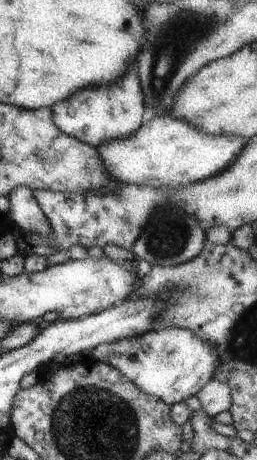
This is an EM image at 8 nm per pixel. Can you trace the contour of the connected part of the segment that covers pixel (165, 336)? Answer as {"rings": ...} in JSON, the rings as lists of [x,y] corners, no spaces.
{"rings":[[[180,328],[150,330],[128,339],[100,343],[92,350],[92,357],[89,359],[115,367],[135,383],[140,391],[169,406],[197,395],[200,388],[213,378],[213,373],[219,366],[216,352],[207,342],[194,332]]]}

